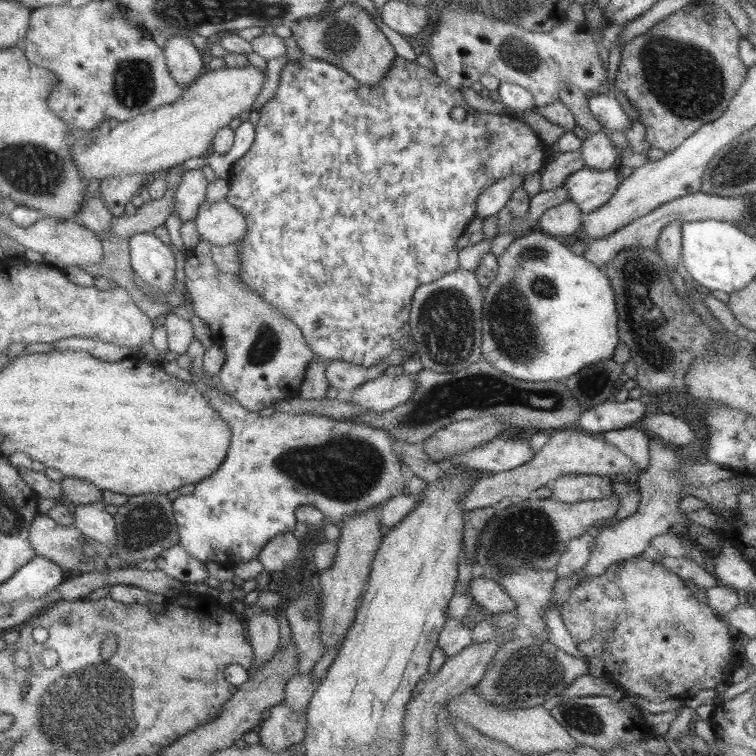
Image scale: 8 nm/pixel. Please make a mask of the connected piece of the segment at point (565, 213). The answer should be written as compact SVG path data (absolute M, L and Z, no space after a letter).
M565 201L545 210L538 219L543 233L551 236L570 235L576 237L583 215L573 201Z

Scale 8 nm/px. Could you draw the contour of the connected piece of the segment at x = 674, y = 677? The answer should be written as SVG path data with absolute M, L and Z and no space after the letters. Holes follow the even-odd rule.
M638 556L619 565L611 565L600 576L591 576L578 582L573 592L561 604L560 616L565 629L575 644L595 633L607 635L603 652L599 654L605 680L617 684L627 693L643 697L646 701L663 702L681 698L683 694L695 695L699 690L715 688L729 670L729 658L734 637L728 635L723 625L706 603L698 602L694 593L683 585L675 573L666 570L659 562L642 560ZM661 678L667 682L664 692L658 692L649 681Z

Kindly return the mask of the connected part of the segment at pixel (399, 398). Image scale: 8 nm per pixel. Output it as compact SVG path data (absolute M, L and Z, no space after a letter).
M383 373L357 386L347 401L359 405L363 412L381 413L408 400L413 394L413 384L415 381L411 379L411 375L398 373L394 376Z

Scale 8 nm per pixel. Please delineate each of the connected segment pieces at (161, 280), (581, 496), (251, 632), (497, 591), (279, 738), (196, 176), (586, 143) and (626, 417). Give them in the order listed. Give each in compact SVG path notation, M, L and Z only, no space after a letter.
M152 236L129 238L127 244L131 268L140 280L167 294L175 279L175 255L169 246Z
M563 475L546 486L551 490L553 499L565 504L599 500L612 492L609 478L599 475L576 475L573 478Z
M255 609L255 612L247 620L248 643L253 651L253 662L251 668L247 669L251 674L253 669L259 665L271 661L277 644L279 644L279 630L276 615L268 613L267 610Z
M478 577L471 580L467 593L487 614L511 613L515 610L515 601L490 579Z
M283 703L269 710L269 717L262 722L258 733L259 743L275 754L301 743L305 738L305 713L295 713Z
M188 169L181 175L174 196L174 212L181 223L193 221L196 218L199 206L205 201L207 180L201 169Z
M603 130L587 135L578 149L583 166L589 169L607 170L617 165L619 150L611 145L610 138Z
M639 399L607 400L584 410L579 415L579 426L583 432L591 434L626 427L632 429L644 415L645 405Z

